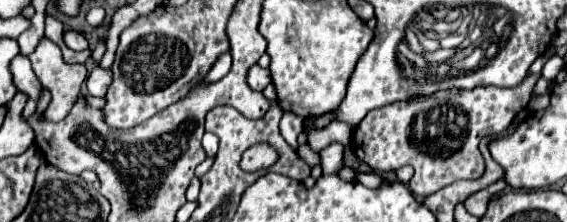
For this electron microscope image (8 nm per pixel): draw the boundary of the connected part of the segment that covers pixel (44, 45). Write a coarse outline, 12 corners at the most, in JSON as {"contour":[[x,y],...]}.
{"contour":[[46,36],[28,54],[50,90],[45,122],[63,120],[86,80],[84,64],[68,64]]}

